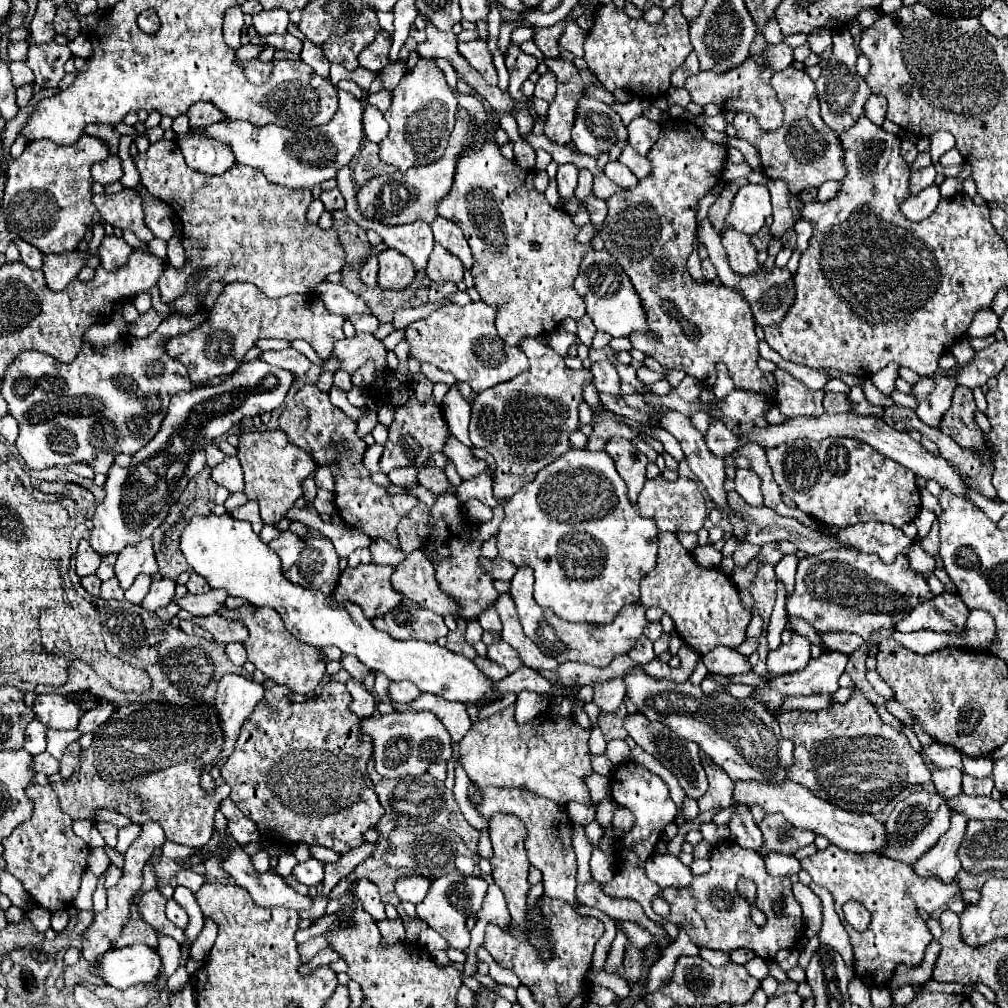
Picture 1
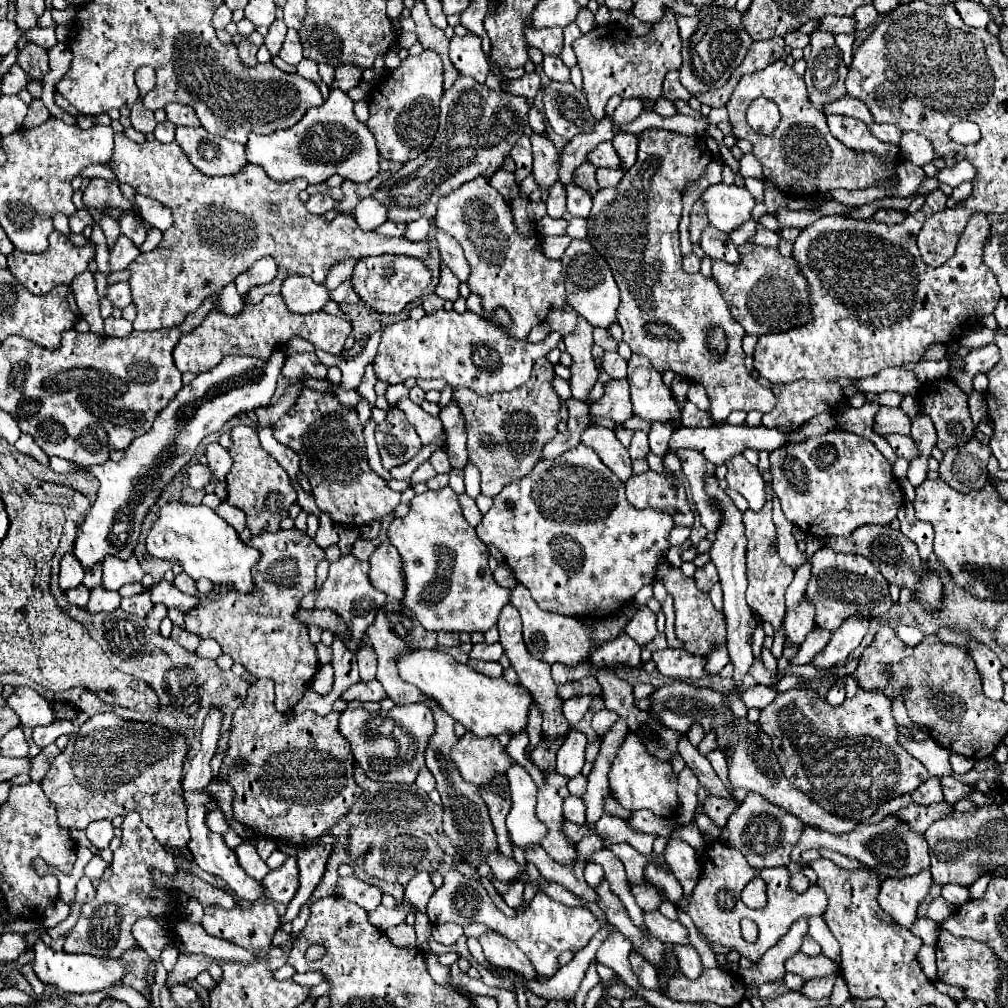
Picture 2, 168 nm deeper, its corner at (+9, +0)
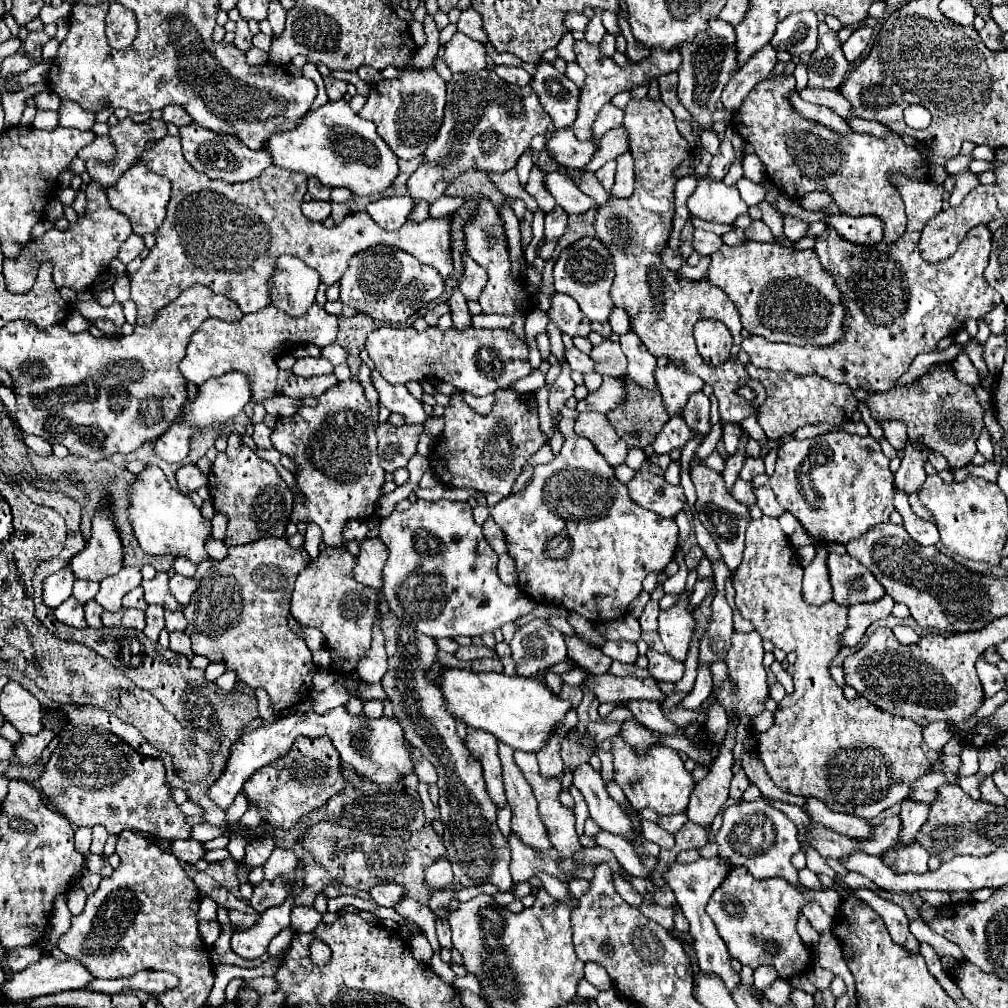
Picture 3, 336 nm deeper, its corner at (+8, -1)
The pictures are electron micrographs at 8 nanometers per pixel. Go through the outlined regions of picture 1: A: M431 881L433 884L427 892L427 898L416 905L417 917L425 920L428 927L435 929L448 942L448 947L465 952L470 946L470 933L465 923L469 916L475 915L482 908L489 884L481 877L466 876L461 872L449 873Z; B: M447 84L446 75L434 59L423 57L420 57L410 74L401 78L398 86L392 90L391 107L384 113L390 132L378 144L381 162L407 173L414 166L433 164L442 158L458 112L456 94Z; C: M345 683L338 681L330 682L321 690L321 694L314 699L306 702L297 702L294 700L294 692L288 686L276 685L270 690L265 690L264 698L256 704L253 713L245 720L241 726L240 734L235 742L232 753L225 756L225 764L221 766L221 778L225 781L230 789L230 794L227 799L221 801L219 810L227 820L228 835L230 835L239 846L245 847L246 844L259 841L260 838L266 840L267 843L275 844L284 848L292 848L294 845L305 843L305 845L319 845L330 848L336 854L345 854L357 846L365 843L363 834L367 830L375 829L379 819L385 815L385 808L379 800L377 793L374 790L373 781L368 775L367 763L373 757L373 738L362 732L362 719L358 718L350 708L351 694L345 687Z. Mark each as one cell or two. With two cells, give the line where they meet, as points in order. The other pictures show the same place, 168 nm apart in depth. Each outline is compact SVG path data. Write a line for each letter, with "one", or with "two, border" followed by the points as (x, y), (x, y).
A: one
B: one
C: two, border (228, 796), (232, 803), (254, 823), (262, 837)

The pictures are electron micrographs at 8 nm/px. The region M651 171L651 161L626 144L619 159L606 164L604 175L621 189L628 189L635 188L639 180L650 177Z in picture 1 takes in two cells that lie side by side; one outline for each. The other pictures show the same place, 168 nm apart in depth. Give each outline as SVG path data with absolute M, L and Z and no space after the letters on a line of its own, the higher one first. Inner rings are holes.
M626 144L625 148L623 148L623 152L619 156L619 162L627 166L638 180L643 180L651 175L651 161L642 154L636 153L630 144Z
M619 159L606 164L604 175L609 178L609 181L613 181L615 185L620 186L621 189L635 188L639 182L635 174L622 162L619 162Z

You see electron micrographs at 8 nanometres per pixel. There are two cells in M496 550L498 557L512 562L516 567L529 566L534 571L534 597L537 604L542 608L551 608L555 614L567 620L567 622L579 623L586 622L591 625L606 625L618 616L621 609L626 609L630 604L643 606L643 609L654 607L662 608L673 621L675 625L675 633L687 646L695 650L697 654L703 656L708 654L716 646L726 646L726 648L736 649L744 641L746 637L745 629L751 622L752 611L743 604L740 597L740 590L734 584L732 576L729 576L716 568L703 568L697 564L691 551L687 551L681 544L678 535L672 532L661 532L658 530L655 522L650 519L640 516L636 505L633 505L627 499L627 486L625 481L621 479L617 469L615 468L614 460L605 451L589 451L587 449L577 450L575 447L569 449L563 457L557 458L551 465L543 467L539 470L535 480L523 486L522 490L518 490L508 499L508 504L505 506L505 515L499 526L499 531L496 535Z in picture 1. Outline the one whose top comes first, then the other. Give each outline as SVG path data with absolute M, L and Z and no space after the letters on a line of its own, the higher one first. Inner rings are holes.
M575 447L569 449L563 457L557 458L551 465L543 467L539 470L535 480L523 486L522 490L518 490L508 499L505 506L505 515L499 526L496 535L496 550L498 557L512 562L516 567L529 566L534 571L534 597L537 604L542 608L551 608L555 614L567 620L567 622L579 623L586 622L591 625L606 625L618 616L621 609L626 609L630 604L637 604L640 598L639 583L643 577L646 577L653 568L655 568L658 541L657 533L660 531L655 522L640 516L636 505L633 505L627 499L627 486L625 481L621 479L614 460L605 451L589 451L587 449L577 450Z
M660 531L657 533L657 541L658 553L655 568L639 583L639 605L643 606L643 609L662 608L671 617L677 636L700 656L708 654L716 646L726 646L732 649L739 647L746 637L745 629L751 622L752 611L743 604L740 590L734 584L732 576L725 574L720 567L703 568L697 564L691 551L687 551L680 544L678 535L675 533Z

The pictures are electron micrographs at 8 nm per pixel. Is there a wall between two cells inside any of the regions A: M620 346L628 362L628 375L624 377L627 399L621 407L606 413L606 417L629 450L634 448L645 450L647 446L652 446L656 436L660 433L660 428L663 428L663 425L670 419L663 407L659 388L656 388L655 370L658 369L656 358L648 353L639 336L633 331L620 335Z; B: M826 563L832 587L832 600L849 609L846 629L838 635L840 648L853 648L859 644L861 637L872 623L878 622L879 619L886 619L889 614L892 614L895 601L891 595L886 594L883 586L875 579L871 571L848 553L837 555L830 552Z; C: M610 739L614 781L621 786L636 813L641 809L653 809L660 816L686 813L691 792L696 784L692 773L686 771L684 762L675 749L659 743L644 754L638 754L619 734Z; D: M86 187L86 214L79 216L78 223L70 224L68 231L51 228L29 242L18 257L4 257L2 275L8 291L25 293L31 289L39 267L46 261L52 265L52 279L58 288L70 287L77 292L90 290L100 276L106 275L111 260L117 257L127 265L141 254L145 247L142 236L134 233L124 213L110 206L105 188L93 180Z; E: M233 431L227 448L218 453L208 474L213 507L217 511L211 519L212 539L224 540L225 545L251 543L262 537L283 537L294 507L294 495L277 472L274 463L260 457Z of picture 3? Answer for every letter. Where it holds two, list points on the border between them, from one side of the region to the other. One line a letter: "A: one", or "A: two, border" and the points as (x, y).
A: two, border (627, 376), (645, 389), (655, 388)
B: two, border (885, 593), (877, 600), (858, 602), (848, 608)
C: one
D: two, border (133, 231), (120, 244), (117, 256)
E: two, border (217, 512), (222, 512), (227, 517), (224, 539)

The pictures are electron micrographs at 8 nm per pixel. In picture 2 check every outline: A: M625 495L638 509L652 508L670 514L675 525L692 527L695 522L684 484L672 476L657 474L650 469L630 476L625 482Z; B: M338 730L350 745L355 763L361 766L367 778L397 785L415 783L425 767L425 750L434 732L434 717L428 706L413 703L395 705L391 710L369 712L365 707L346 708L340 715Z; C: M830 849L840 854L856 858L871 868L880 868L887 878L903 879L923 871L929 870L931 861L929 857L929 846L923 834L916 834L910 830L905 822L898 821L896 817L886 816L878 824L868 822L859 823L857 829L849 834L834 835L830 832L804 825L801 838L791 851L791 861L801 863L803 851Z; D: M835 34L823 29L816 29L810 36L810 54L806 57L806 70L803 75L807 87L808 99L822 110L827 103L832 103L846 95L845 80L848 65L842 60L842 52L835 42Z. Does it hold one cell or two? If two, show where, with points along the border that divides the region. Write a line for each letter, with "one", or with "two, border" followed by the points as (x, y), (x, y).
A: one
B: one
C: one
D: one

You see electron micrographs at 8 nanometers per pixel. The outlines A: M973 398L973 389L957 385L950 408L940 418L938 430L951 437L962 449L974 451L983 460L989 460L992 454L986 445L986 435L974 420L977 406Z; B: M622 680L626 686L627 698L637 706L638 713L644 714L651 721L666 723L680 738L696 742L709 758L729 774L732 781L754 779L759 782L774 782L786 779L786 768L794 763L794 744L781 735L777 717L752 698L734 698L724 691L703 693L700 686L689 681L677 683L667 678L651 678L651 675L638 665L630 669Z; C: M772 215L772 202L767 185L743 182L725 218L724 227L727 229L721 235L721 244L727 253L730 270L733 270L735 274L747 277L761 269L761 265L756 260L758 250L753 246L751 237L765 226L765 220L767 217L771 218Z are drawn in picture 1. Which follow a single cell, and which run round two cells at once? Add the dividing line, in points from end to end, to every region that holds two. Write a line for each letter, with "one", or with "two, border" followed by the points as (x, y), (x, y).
A: one
B: one
C: two, border (727, 228), (733, 228), (751, 236)

